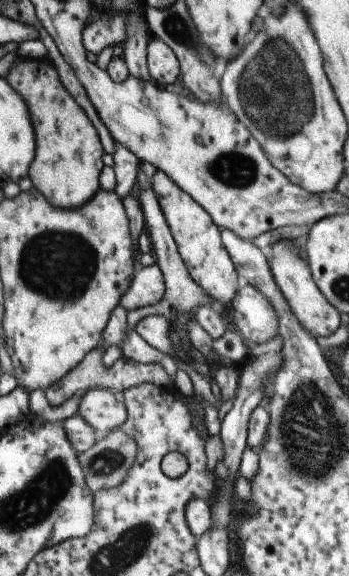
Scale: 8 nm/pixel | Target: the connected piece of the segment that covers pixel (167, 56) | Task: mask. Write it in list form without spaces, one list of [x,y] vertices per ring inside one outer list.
[[[151,35],[147,43],[146,69],[148,75],[160,87],[174,83],[178,79],[180,68],[172,50],[161,40]]]

